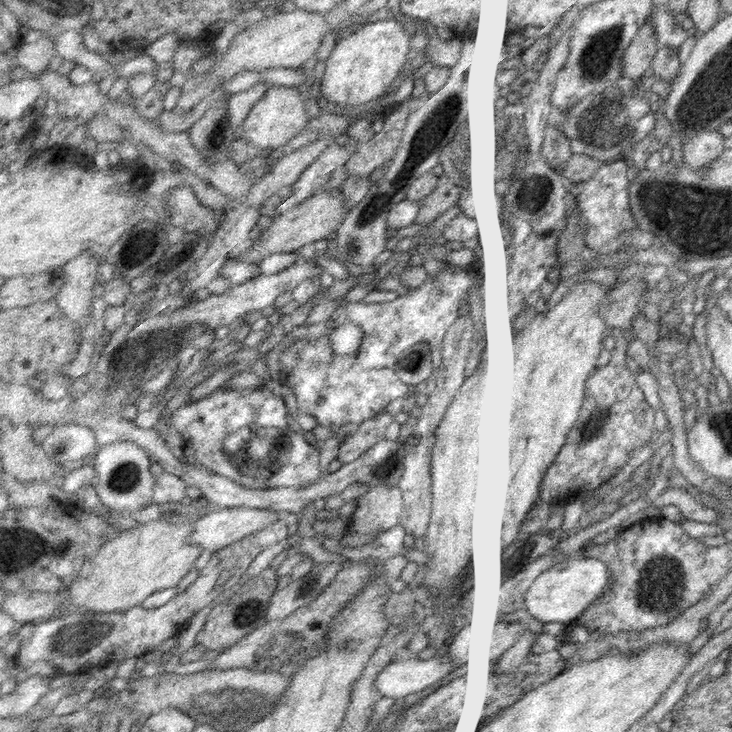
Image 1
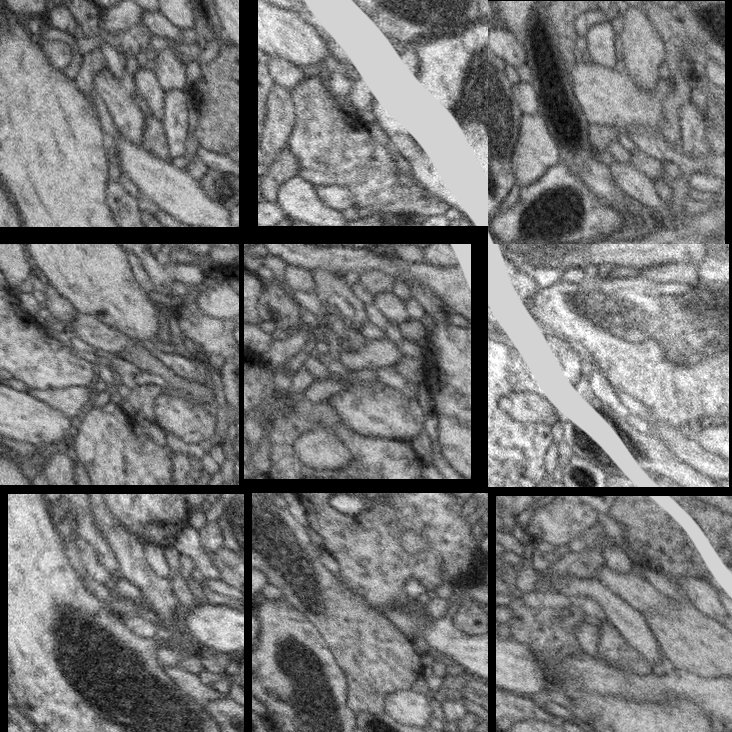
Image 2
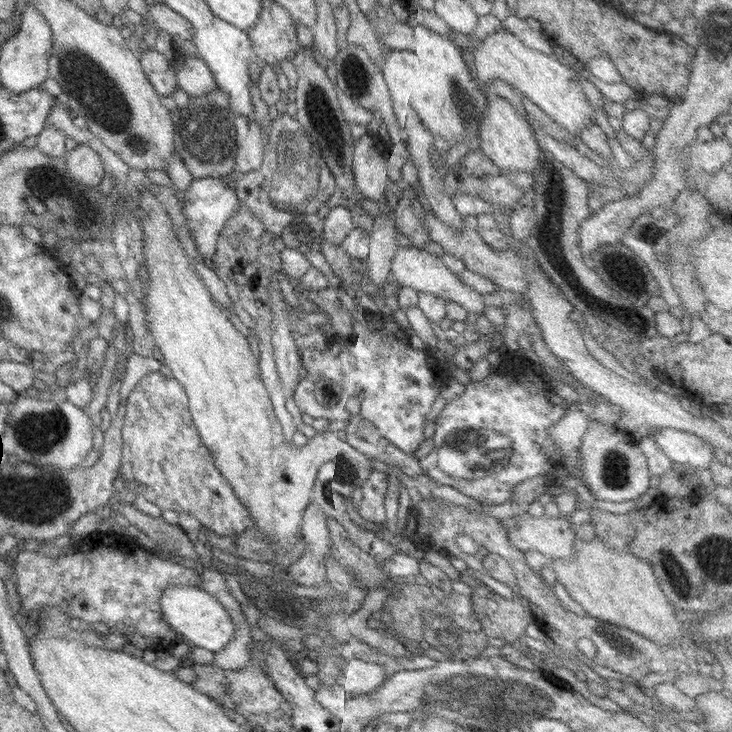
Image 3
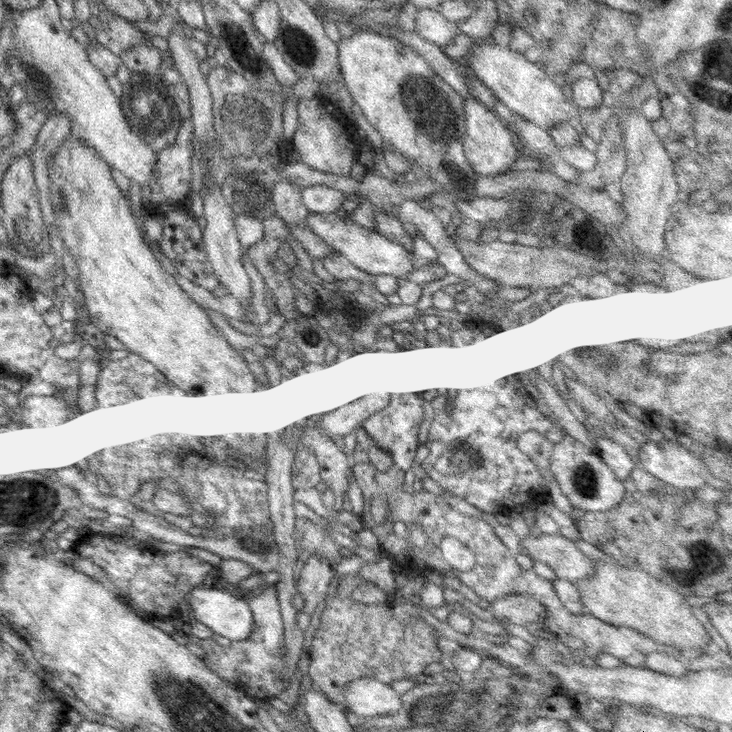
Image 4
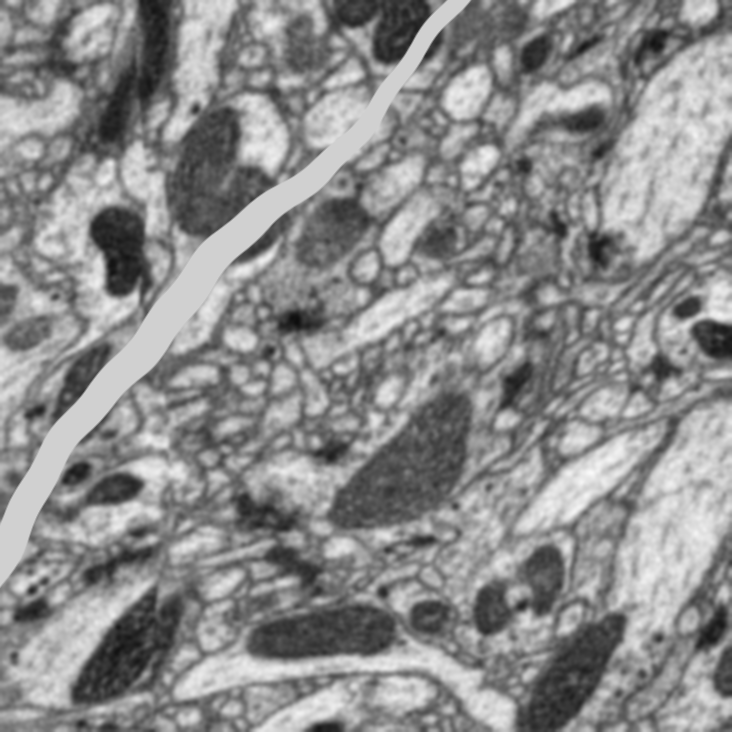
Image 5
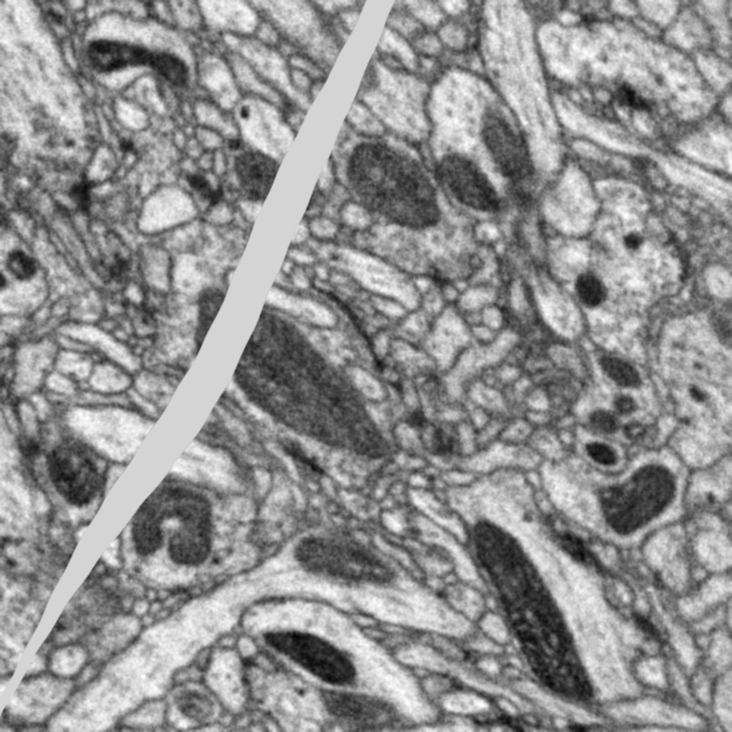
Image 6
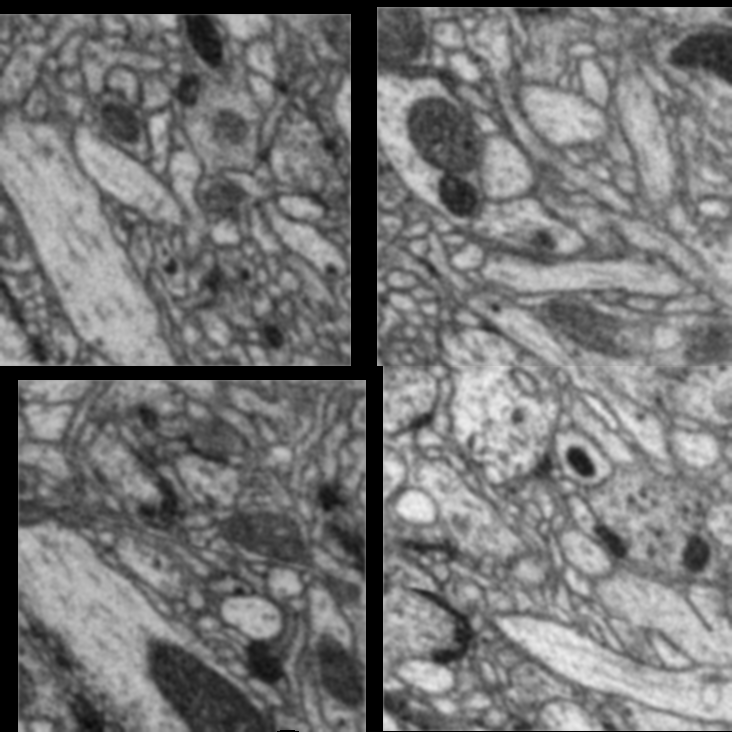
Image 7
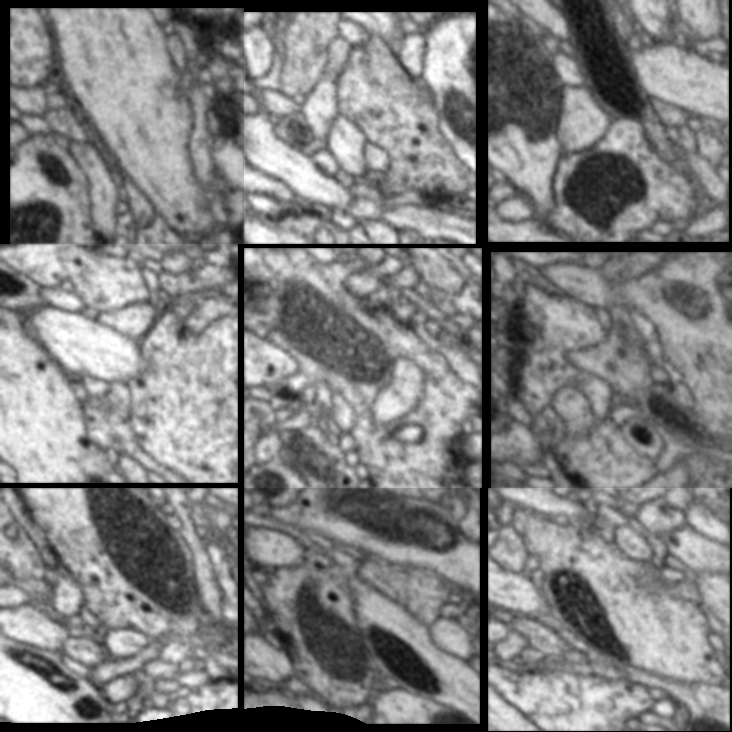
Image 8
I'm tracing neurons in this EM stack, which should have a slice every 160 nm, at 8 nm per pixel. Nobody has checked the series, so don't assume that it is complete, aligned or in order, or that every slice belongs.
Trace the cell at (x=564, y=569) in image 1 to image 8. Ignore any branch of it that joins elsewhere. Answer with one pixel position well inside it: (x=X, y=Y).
(x=265, y=548)

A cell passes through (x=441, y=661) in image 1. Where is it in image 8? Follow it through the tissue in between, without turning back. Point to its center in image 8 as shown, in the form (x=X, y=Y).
(x=446, y=634)

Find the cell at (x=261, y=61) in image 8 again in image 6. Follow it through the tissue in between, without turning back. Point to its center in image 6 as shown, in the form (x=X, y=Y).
(x=213, y=74)

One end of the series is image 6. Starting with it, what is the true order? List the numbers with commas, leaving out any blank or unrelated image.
6, 5, 8, 2, 7, 4, 3, 1

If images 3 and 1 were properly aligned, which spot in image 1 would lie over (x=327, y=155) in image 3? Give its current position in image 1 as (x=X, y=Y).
(x=436, y=136)

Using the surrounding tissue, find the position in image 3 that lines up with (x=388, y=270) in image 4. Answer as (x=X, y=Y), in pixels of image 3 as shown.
(x=420, y=284)

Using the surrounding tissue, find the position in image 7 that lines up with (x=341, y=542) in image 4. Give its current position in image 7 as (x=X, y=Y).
(x=326, y=528)

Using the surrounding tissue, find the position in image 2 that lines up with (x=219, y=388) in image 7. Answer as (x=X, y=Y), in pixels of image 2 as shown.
(x=191, y=377)

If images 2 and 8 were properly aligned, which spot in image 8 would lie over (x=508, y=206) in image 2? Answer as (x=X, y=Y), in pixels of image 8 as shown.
(x=546, y=166)

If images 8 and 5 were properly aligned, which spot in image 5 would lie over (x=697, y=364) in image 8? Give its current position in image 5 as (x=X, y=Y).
(x=17, y=390)

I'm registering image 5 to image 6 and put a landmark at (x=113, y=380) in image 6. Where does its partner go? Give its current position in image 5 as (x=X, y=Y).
(x=560, y=438)

